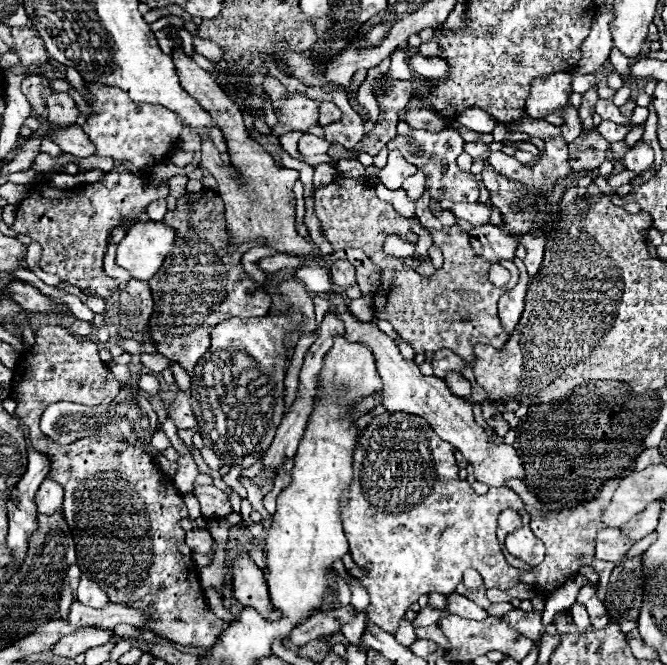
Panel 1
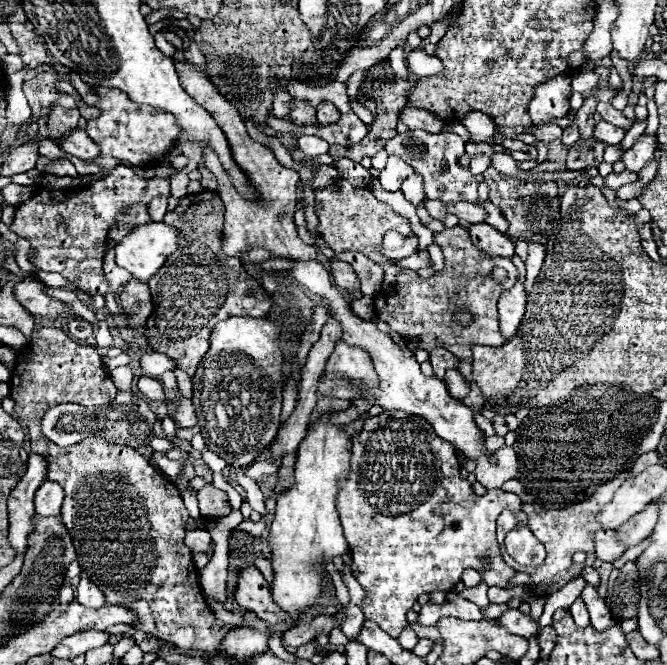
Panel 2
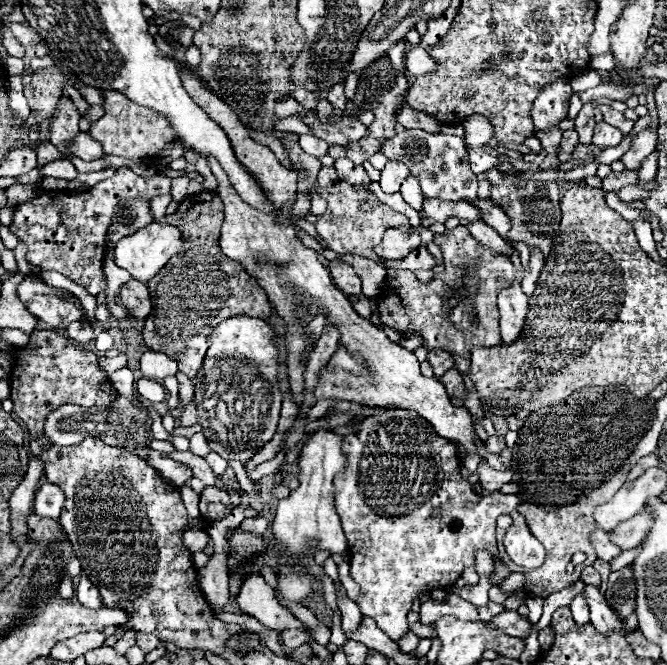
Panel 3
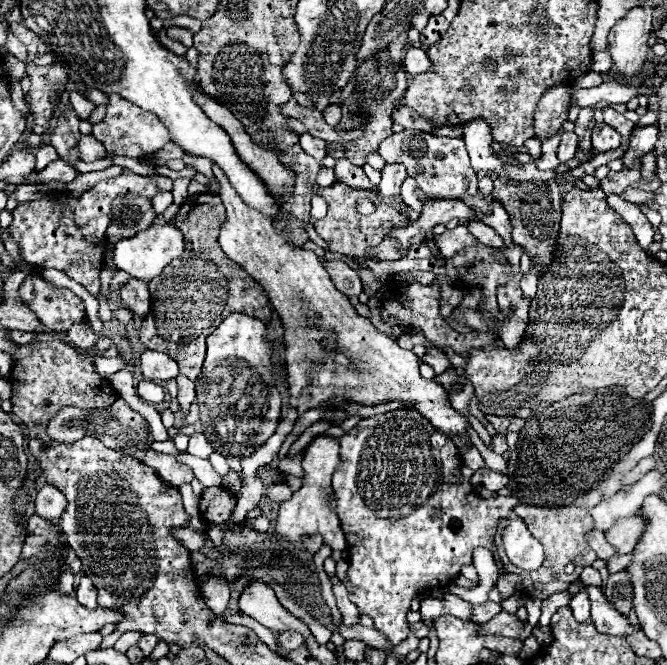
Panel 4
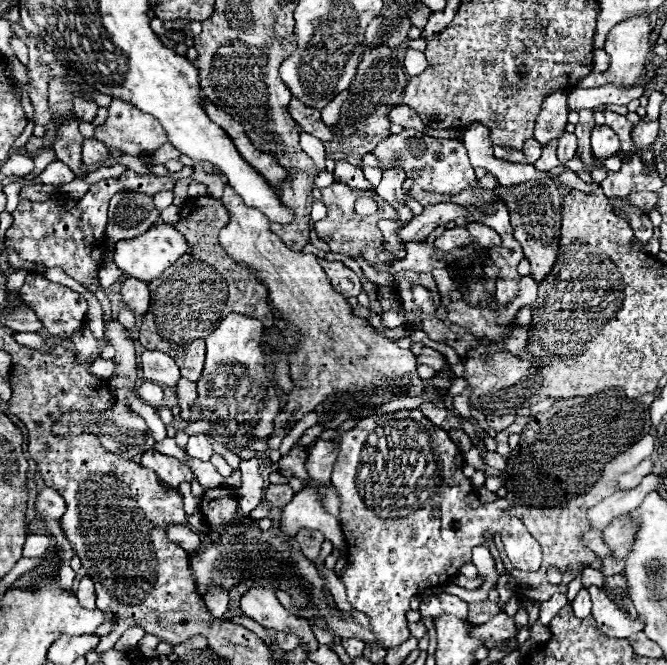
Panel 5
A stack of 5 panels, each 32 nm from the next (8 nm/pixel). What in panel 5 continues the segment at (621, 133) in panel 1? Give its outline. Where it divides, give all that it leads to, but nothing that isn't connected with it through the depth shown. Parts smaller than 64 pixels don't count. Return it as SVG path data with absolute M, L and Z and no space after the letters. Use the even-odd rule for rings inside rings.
M596 126L592 130L590 146L592 146L594 158L608 158L608 156L614 156L620 150L618 136L608 126Z

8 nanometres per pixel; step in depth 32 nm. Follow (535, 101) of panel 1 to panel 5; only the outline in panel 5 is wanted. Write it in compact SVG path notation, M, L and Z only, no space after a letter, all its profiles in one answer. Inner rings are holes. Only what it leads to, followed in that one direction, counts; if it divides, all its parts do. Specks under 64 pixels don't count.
M568 90L552 92L542 102L542 112L538 114L536 128L534 128L534 140L544 148L550 140L556 140L564 134L564 128L568 124Z

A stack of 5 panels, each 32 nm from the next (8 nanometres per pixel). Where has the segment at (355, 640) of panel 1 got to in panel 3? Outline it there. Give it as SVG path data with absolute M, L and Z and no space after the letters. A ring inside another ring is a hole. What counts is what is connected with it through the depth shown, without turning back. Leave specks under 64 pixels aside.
M338 596L338 608L340 608L340 614L342 614L342 630L344 630L344 632L356 630L356 626L358 626L360 620L362 620L360 608L358 608L354 602L350 602L348 596L344 596L344 598Z

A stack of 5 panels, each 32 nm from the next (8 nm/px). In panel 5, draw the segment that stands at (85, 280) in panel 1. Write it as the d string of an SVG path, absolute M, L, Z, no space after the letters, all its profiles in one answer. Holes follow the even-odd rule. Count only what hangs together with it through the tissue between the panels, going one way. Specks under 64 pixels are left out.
M126 172L126 176L120 178L108 178L92 184L92 190L80 200L68 200L68 198L56 198L50 202L32 202L32 200L20 200L18 208L12 212L14 222L6 230L6 242L4 248L12 246L14 252L28 262L44 262L48 268L62 268L70 278L86 286L88 290L96 290L96 278L102 264L102 252L100 242L106 228L106 212L108 202L118 190L136 190L148 196L154 196L160 190L172 190L176 180L170 176L154 176L144 174L138 176L134 172Z

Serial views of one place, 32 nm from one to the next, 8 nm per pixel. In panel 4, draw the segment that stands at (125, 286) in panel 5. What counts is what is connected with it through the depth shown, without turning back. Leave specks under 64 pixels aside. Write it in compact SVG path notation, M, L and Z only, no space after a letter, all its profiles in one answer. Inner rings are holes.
M130 278L126 284L122 284L120 298L136 318L144 318L150 310L150 294L146 282L138 282L136 278Z

